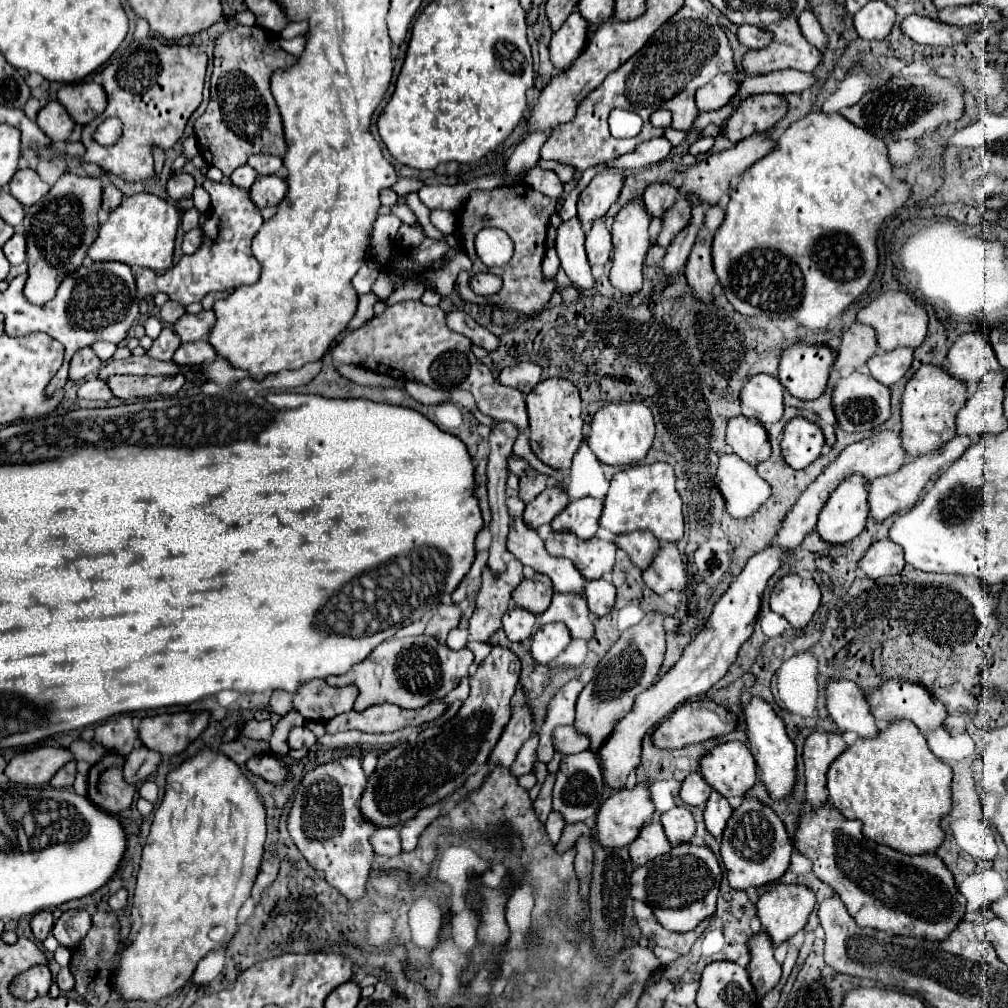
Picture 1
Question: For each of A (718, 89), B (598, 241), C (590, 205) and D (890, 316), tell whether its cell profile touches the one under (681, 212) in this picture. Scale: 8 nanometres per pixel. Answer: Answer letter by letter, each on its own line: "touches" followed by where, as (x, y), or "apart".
A: apart
B: apart
C: apart
D: apart

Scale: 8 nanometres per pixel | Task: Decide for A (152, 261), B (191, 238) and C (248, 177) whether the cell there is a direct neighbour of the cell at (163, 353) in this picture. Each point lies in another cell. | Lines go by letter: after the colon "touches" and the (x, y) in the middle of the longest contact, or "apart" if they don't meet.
A: apart
B: apart
C: apart

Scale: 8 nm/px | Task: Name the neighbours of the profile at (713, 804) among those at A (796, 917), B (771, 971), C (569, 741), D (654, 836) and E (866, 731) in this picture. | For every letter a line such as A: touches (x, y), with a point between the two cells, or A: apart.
A: apart
B: apart
C: apart
D: apart
E: apart

